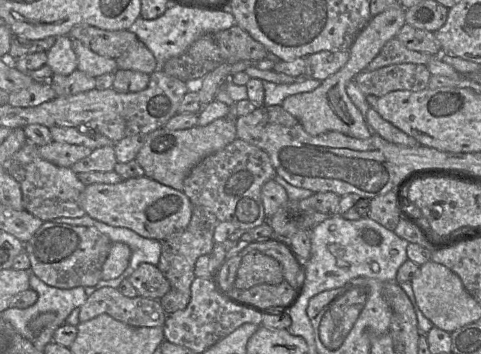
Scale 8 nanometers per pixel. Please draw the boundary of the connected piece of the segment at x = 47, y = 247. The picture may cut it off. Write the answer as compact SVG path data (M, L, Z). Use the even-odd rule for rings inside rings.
M45 221L32 236L24 243L24 252L28 255L31 269L44 283L60 289L75 287L92 287L102 279L102 267L112 246L110 238L95 227L74 226L53 221Z

